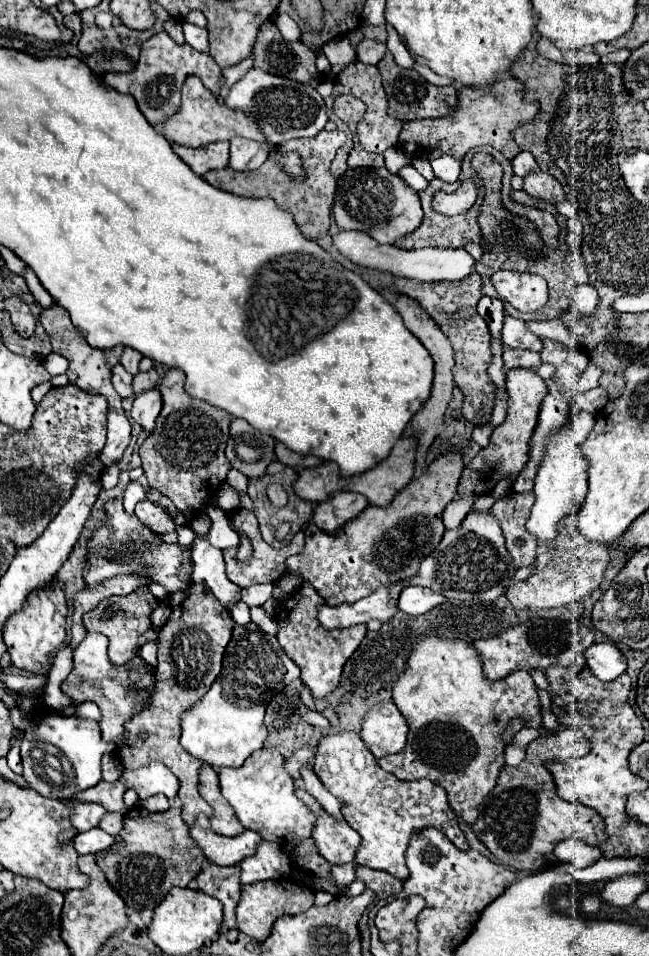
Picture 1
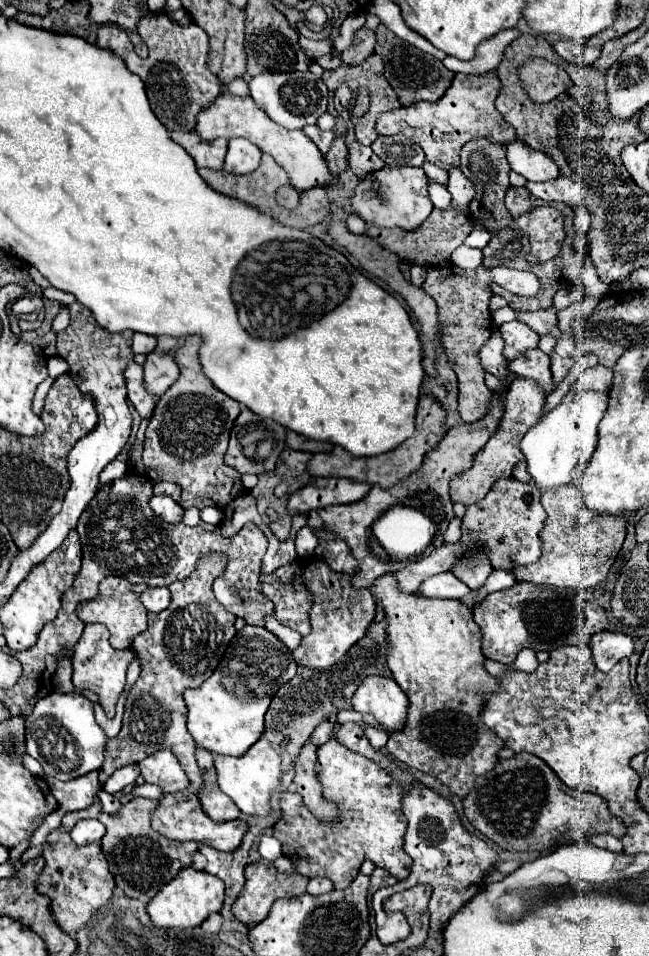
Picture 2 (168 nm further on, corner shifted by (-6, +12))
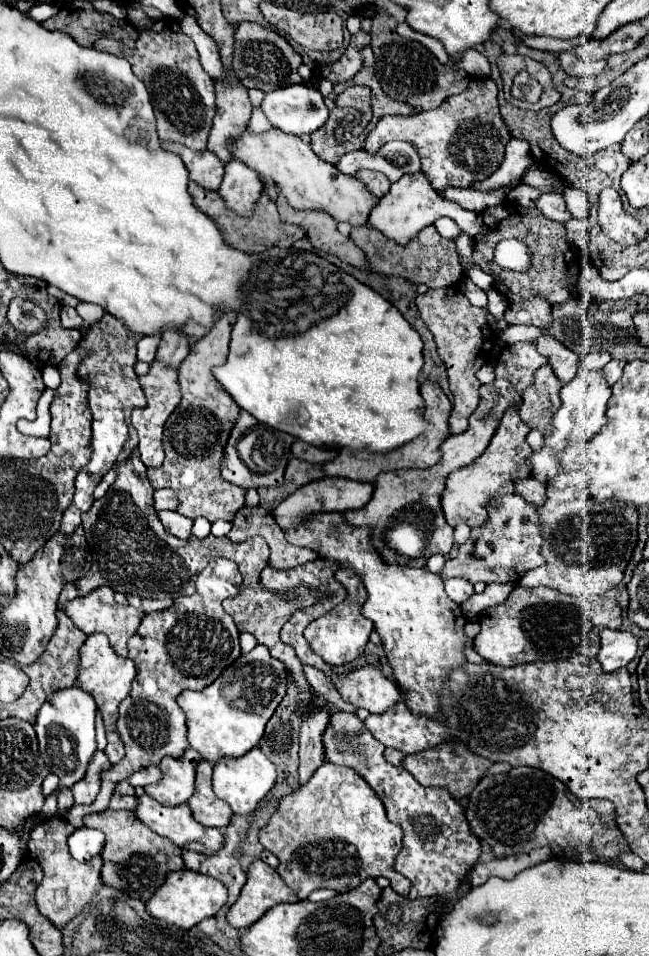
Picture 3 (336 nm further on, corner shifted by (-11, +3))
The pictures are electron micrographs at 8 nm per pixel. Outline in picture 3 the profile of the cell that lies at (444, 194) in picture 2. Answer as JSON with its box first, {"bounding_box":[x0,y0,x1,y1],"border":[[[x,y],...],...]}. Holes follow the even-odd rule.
{"bounding_box":[434,219,462,241],"border":[[[438,219],[438,221],[434,223],[434,227],[436,227],[438,233],[440,233],[444,239],[448,239],[448,241],[454,241],[454,239],[460,237],[460,233],[462,233],[450,219]]]}

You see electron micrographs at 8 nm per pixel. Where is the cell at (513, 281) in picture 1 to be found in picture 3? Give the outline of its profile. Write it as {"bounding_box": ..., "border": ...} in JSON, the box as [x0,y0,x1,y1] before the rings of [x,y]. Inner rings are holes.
{"bounding_box":[416,287,492,435],"border":[[[456,287],[430,289],[428,293],[418,295],[416,305],[426,327],[432,331],[438,345],[438,355],[446,365],[450,391],[454,395],[454,409],[448,417],[448,431],[450,435],[456,435],[458,431],[464,431],[468,427],[468,417],[480,401],[478,389],[482,383],[476,379],[476,371],[484,365],[486,355],[492,347],[492,329],[486,321],[488,311],[474,307]]]}

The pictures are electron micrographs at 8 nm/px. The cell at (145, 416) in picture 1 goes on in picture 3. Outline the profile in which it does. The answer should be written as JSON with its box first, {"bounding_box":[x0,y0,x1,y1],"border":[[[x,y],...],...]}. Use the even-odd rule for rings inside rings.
{"bounding_box":[156,329,190,367],"border":[[[164,329],[162,341],[156,353],[156,361],[180,367],[190,353],[190,337],[182,329]]]}

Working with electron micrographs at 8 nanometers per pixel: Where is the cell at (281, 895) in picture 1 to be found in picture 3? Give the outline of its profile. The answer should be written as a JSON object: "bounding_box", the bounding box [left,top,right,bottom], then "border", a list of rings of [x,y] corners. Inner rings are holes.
{"bounding_box":[226,859,298,929],"border":[[[256,859],[250,863],[248,881],[240,891],[236,903],[228,909],[226,921],[236,929],[246,929],[258,921],[270,907],[278,903],[296,903],[298,897],[278,877],[276,869]]]}

